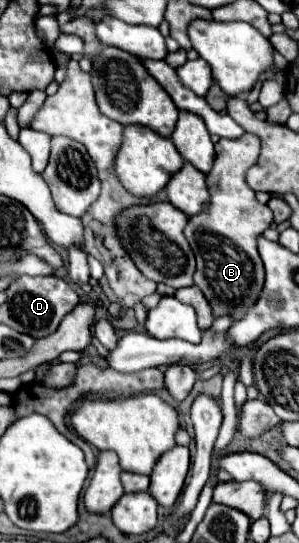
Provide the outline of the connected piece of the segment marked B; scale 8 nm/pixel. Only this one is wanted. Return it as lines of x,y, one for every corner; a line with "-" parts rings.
249,132
237,140
221,138
215,144
217,158
213,170
207,174
211,204
205,212
191,216
185,228
185,238
197,258
197,272
193,276
195,286
201,288
215,318
229,316
233,322
239,322
257,302
265,284
265,270
255,240
273,222
273,212
269,206
257,202
255,190
245,180
247,170
259,158
259,150
259,136

